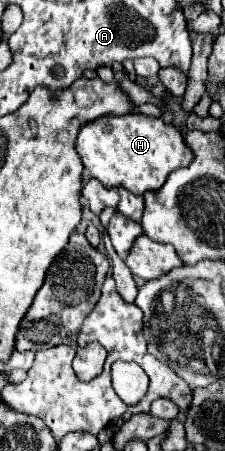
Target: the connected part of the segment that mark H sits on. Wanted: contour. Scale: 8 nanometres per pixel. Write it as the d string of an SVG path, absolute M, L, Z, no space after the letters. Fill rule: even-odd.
M139 112L103 116L97 122L93 120L85 124L77 136L77 154L85 170L105 188L123 186L133 194L159 190L173 170L193 162L191 148L183 142L181 132L173 124L165 124L161 118L151 118Z

